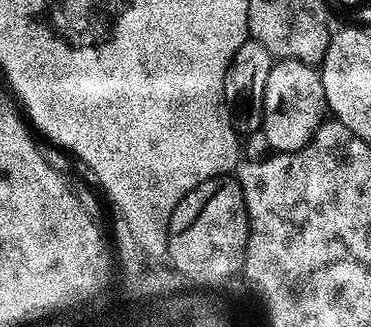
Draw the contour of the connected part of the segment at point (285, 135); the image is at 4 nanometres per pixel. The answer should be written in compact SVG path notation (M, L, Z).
M275 60L272 71L268 71L268 87L264 87L264 119L261 128L268 137L271 150L276 153L300 151L300 147L307 145L312 135L316 135L327 117L321 72L303 61Z

